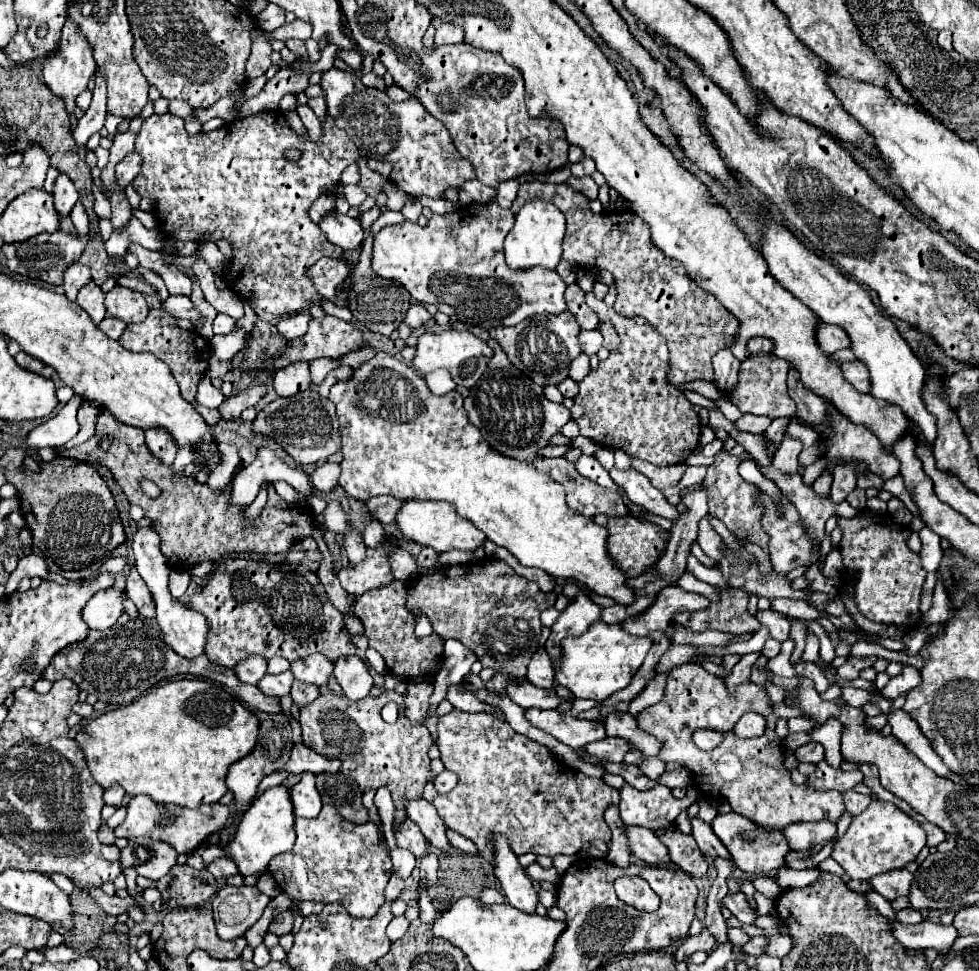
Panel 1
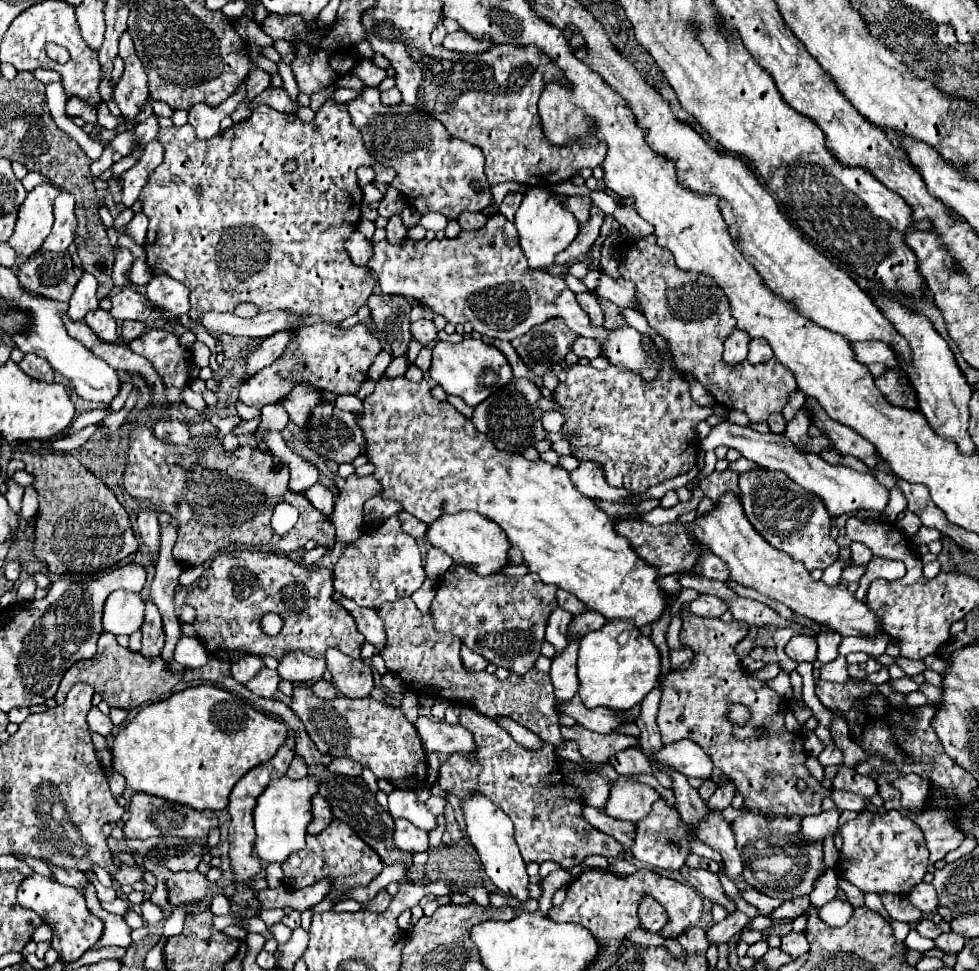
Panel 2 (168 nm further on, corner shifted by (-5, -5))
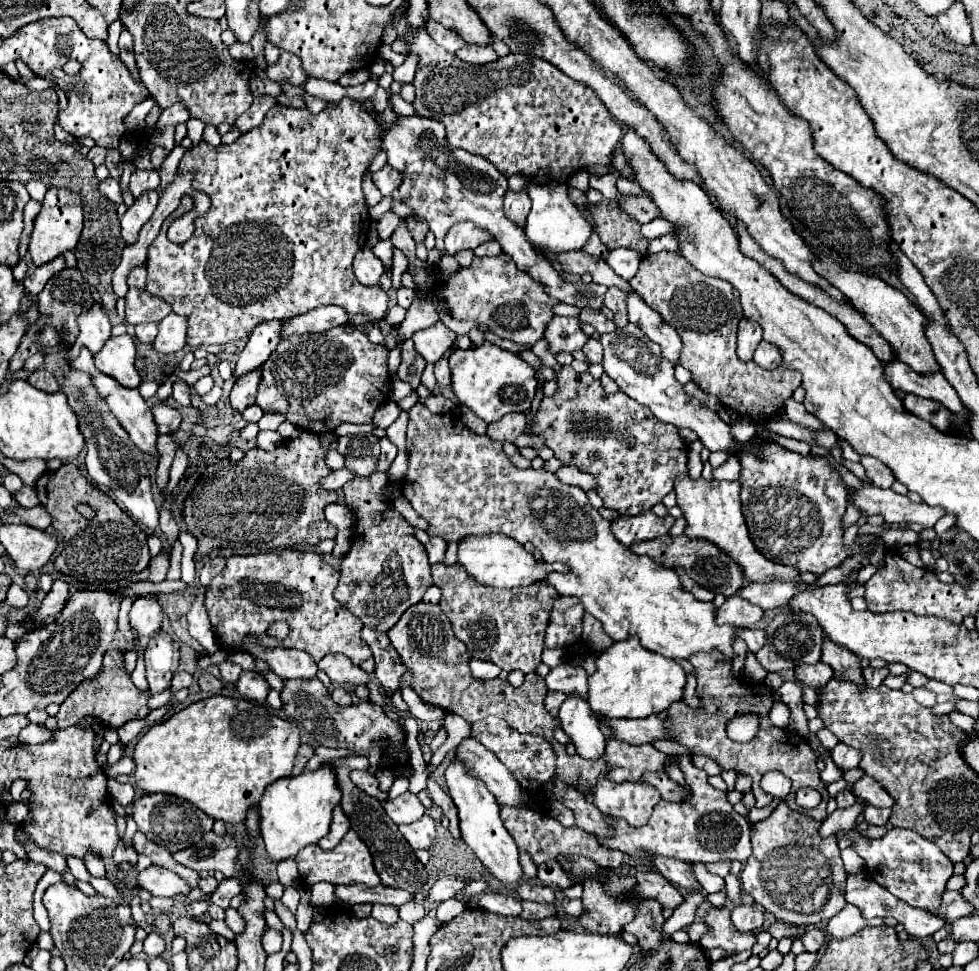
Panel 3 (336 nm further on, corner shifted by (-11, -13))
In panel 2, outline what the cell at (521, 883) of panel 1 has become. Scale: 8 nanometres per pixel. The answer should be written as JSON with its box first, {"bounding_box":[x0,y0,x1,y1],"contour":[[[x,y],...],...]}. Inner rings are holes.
{"bounding_box":[462,794,530,902],"contour":[[[476,794],[472,798],[468,798],[462,804],[462,812],[464,812],[464,820],[468,826],[468,838],[474,844],[484,872],[486,876],[494,882],[496,888],[500,888],[506,896],[514,896],[518,902],[528,902],[530,894],[528,894],[528,874],[526,874],[526,862],[520,856],[518,844],[514,842],[514,828],[510,818],[496,808],[488,798]]]}

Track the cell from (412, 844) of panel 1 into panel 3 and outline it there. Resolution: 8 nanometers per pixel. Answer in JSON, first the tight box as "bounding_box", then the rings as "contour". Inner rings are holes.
{"bounding_box":[400,816,436,850],"contour":[[[422,816],[418,822],[400,826],[400,832],[414,850],[420,850],[420,848],[428,850],[434,844],[434,838],[436,838],[434,826],[436,826],[436,822],[430,816]]]}

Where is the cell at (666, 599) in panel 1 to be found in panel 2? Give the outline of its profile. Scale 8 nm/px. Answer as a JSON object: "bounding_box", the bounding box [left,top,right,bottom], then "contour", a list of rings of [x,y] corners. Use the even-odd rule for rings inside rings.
{"bounding_box":[688,594,728,618],"contour":[[[700,594],[696,600],[688,602],[688,612],[696,616],[704,616],[704,618],[718,618],[726,610],[728,610],[726,602],[722,602],[716,596],[708,596],[708,594]]]}

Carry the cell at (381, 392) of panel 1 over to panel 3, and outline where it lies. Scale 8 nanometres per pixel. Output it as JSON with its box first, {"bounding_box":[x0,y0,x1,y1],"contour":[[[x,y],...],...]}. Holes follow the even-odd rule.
{"bounding_box":[406,402,736,662],"contour":[[[420,402],[410,410],[408,422],[406,498],[410,500],[412,508],[430,522],[430,536],[444,534],[440,538],[452,542],[466,536],[506,534],[520,544],[532,542],[542,552],[544,562],[568,564],[570,574],[554,572],[546,578],[546,582],[554,586],[562,596],[580,598],[584,610],[604,624],[604,630],[612,640],[626,640],[636,634],[646,650],[672,660],[688,660],[698,652],[712,650],[718,650],[726,662],[732,662],[736,658],[736,652],[732,650],[734,628],[730,624],[716,624],[716,606],[712,602],[700,602],[690,592],[686,592],[672,568],[660,566],[648,556],[638,556],[614,540],[610,522],[602,518],[596,508],[592,508],[584,490],[558,482],[556,476],[544,468],[516,468],[504,454],[502,444],[490,440],[488,436],[474,434],[464,426],[460,418],[454,420],[450,414],[432,414]]]}

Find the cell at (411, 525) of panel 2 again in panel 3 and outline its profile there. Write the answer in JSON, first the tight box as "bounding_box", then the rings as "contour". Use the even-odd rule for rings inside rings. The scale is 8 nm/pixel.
{"bounding_box":[424,538,446,564],"contour":[[[428,538],[424,546],[426,546],[426,550],[428,550],[430,564],[436,564],[436,562],[442,562],[442,560],[444,560],[444,554],[446,554],[446,542],[444,542],[442,538]]]}

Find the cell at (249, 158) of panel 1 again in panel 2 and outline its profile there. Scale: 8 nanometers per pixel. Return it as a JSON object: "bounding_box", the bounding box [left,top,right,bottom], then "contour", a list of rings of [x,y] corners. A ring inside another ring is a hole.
{"bounding_box":[140,100,376,322],"contour":[[[326,100],[322,108],[316,112],[312,124],[304,124],[296,118],[296,114],[278,112],[270,106],[258,106],[252,116],[244,122],[234,124],[232,128],[216,134],[208,140],[198,140],[194,134],[194,128],[190,124],[184,126],[170,126],[160,128],[156,140],[164,146],[164,160],[162,164],[152,172],[148,178],[148,184],[144,186],[144,192],[140,194],[142,212],[150,218],[148,236],[146,236],[146,256],[152,272],[166,272],[168,276],[176,278],[178,282],[186,284],[190,288],[190,318],[198,318],[202,312],[234,312],[238,304],[250,302],[258,308],[258,312],[272,312],[272,310],[286,310],[294,316],[306,316],[306,318],[318,318],[322,322],[342,322],[344,318],[356,314],[362,306],[366,306],[368,296],[374,290],[376,280],[372,278],[370,270],[366,266],[354,266],[348,252],[344,250],[344,242],[348,236],[356,230],[360,222],[360,204],[362,204],[362,190],[356,182],[356,168],[362,164],[374,164],[376,158],[364,148],[360,132],[352,126],[350,114],[346,110],[346,104],[338,104],[334,100]],[[288,158],[298,158],[298,168],[292,174],[286,174],[282,170],[282,164]]]}

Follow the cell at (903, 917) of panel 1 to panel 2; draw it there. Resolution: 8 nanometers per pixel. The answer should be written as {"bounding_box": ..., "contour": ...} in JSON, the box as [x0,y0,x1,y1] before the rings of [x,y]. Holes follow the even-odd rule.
{"bounding_box":[916,918,942,938],"contour":[[[930,918],[918,920],[918,922],[916,922],[916,930],[918,930],[918,934],[924,936],[924,938],[938,938],[938,936],[942,934],[942,928],[936,926]]]}

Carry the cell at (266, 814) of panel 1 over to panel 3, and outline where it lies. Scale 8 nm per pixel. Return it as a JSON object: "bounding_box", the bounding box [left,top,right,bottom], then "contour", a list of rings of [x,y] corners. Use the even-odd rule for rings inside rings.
{"bounding_box":[260,764,342,862],"contour":[[[324,764],[314,772],[286,776],[270,784],[260,800],[260,830],[270,858],[274,862],[294,858],[304,846],[316,844],[324,838],[330,828],[332,810],[340,804],[340,800],[342,792],[330,764]]]}

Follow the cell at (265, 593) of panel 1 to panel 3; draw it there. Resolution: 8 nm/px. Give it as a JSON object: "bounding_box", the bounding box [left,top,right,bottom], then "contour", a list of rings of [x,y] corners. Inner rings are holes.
{"bounding_box":[206,550,372,664],"contour":[[[278,550],[250,556],[230,556],[224,570],[212,578],[206,590],[206,608],[212,622],[212,630],[220,648],[232,648],[242,642],[250,632],[258,636],[266,648],[284,646],[308,652],[316,662],[328,652],[344,654],[354,664],[360,664],[372,656],[368,644],[362,642],[362,622],[342,608],[332,592],[338,584],[340,570],[326,564],[316,552],[304,550]],[[224,588],[224,592],[220,592]],[[284,620],[290,626],[288,638],[270,638],[266,632],[272,622]],[[306,646],[322,646],[322,650],[306,650]]]}

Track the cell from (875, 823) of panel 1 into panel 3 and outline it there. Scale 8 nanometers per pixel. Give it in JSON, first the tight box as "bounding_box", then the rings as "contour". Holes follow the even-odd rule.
{"bounding_box":[846,828,954,916],"contour":[[[892,828],[884,838],[878,840],[868,840],[856,830],[846,832],[846,836],[854,840],[854,850],[866,860],[868,876],[874,882],[878,882],[882,888],[886,888],[890,894],[894,894],[908,906],[938,916],[942,892],[946,890],[946,882],[954,874],[954,864],[936,844],[904,828]]]}

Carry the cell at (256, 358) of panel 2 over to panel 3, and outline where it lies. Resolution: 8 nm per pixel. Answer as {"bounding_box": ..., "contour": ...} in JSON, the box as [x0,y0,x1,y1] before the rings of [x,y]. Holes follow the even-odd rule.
{"bounding_box":[230,368,260,414],"contour":[[[260,368],[254,370],[254,372],[250,372],[250,374],[246,374],[246,376],[242,376],[242,378],[234,384],[234,388],[232,388],[232,392],[230,392],[230,406],[232,406],[238,414],[242,414],[244,408],[248,408],[248,406],[254,404],[258,382],[260,382]]]}

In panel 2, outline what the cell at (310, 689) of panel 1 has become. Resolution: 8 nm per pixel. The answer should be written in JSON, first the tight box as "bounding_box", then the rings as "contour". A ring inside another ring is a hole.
{"bounding_box":[312,680,338,698],"contour":[[[326,680],[314,682],[314,684],[312,684],[312,692],[314,692],[316,696],[320,696],[320,698],[336,698],[336,696],[338,696],[336,688],[334,688],[330,682],[326,682]]]}

